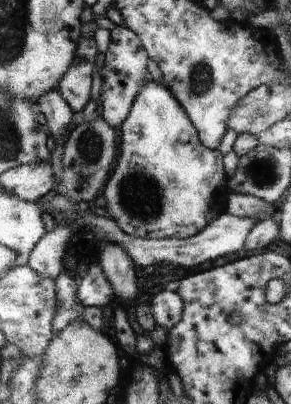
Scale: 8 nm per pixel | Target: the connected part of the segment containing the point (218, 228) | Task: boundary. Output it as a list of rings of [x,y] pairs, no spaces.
[[[94,212],[80,215],[83,222],[81,231],[84,227],[90,227],[96,238],[106,237],[111,241],[116,241],[125,248],[125,251],[135,260],[136,265],[140,266],[167,266],[178,264],[178,266],[198,266],[208,260],[216,260],[224,254],[230,254],[244,248],[246,237],[251,226],[256,222],[254,219],[235,217],[230,213],[222,213],[216,220],[209,222],[200,232],[194,236],[177,239],[176,237],[167,239],[141,239],[126,234],[114,219],[99,217]]]

